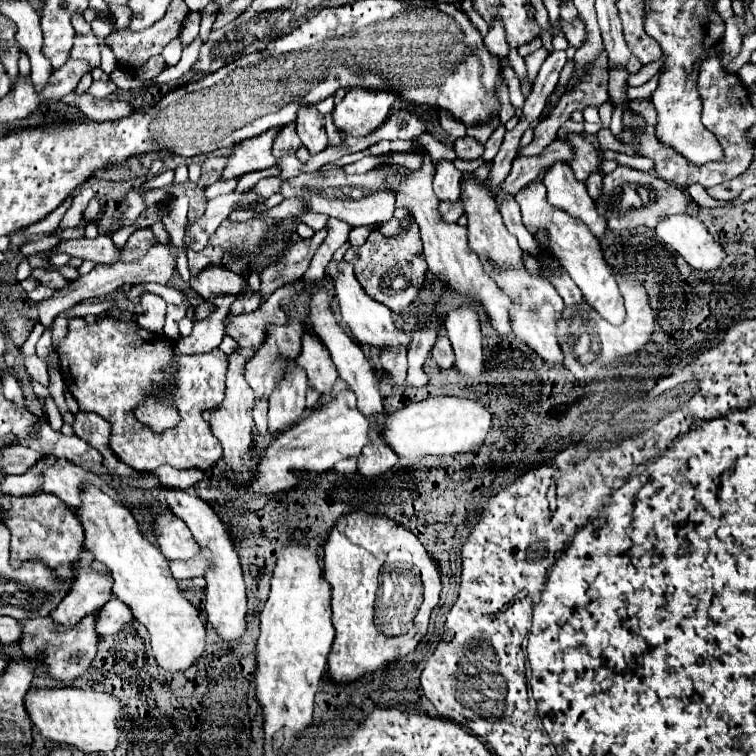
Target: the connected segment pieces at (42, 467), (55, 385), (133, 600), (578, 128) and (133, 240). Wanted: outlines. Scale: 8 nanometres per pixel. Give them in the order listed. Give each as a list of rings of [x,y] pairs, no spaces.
[[[53,455],[44,457],[41,462],[37,462],[35,466],[31,466],[25,474],[21,474],[19,478],[7,476],[5,484],[3,484],[3,494],[12,496],[37,496],[43,492],[43,472],[51,467],[57,458]]]
[[[48,370],[50,375],[50,384],[48,386],[48,390],[50,395],[53,397],[55,404],[57,405],[63,421],[72,425],[74,422],[74,415],[69,412],[68,406],[66,404],[65,398],[63,396],[66,384],[65,381],[62,380],[62,373],[55,372],[55,370]]]
[[[91,484],[83,486],[81,496],[83,496],[83,504],[79,508],[79,520],[85,528],[85,548],[93,550],[95,558],[111,570],[115,580],[113,594],[119,600],[123,600],[133,610],[133,616],[149,630],[151,648],[153,648],[153,656],[157,664],[167,672],[185,672],[187,668],[197,664],[197,660],[203,656],[203,650],[205,650],[205,630],[199,620],[197,608],[183,596],[183,592],[177,586],[177,580],[173,578],[169,570],[169,562],[165,560],[165,556],[155,544],[151,544],[147,538],[139,534],[137,520],[123,504],[117,504],[115,500],[105,496],[97,486],[91,486]]]
[[[568,120],[563,124],[563,126],[558,130],[556,139],[563,140],[565,134],[568,133],[582,133],[583,132],[583,123],[577,123],[573,120]]]
[[[137,228],[131,234],[131,238],[127,240],[125,248],[121,248],[121,254],[119,254],[117,262],[135,262],[135,260],[143,258],[145,252],[156,242],[157,240],[151,232],[151,228]]]

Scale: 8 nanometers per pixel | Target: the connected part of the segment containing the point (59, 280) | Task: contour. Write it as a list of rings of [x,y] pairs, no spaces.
[[[32,269],[31,276],[38,279],[42,285],[60,290],[72,283],[71,280],[64,278],[57,270]]]

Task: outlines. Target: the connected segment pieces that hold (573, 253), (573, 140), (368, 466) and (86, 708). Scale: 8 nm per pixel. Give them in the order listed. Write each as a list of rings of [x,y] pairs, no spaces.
[[[533,182],[531,186],[525,186],[521,192],[515,194],[515,200],[521,206],[523,224],[527,226],[529,232],[535,232],[539,228],[545,228],[549,232],[549,250],[553,252],[553,256],[557,256],[557,260],[567,270],[571,280],[579,286],[579,290],[583,292],[585,302],[599,316],[603,316],[607,322],[611,322],[613,326],[621,326],[625,322],[623,296],[619,292],[619,286],[617,286],[617,280],[615,280],[615,272],[607,264],[605,254],[603,254],[603,250],[599,246],[599,240],[589,232],[589,228],[585,228],[585,224],[573,220],[561,208],[553,208],[547,202],[547,192],[545,192],[545,184],[543,182]]]
[[[569,134],[565,140],[567,140],[569,144],[573,144],[573,148],[577,148],[577,160],[573,160],[571,168],[573,168],[575,178],[577,178],[579,182],[587,182],[587,178],[589,178],[593,172],[601,172],[601,162],[603,162],[603,158],[601,158],[599,150],[597,150],[591,142],[583,140],[579,134]]]
[[[373,444],[373,448],[365,448],[365,456],[357,460],[357,474],[363,478],[377,478],[389,472],[397,464],[397,456],[385,448],[385,444]]]
[[[31,688],[25,698],[27,712],[37,730],[51,742],[67,748],[75,748],[83,754],[105,754],[117,748],[121,720],[125,714],[125,704],[109,694],[81,688],[59,688],[59,690],[37,690]]]

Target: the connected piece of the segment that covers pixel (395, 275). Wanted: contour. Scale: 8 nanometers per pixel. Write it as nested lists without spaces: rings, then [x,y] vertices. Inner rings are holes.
[[[415,222],[405,236],[383,238],[379,234],[369,234],[367,242],[359,248],[347,250],[345,262],[353,264],[355,278],[369,298],[385,304],[391,312],[409,314],[415,308],[415,300],[419,298],[423,284],[427,282],[427,264],[423,258],[423,242]]]

